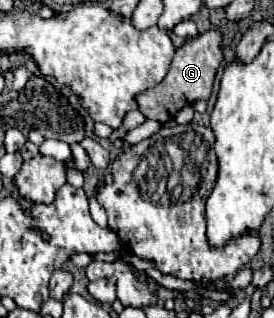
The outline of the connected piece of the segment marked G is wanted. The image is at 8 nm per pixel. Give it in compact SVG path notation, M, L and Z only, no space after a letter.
M207 30L203 34L197 34L195 38L187 40L181 48L175 50L167 76L151 90L143 90L143 94L139 94L137 98L139 110L147 118L153 118L165 124L183 106L193 104L195 100L209 100L213 82L215 82L215 74L221 64L223 64L223 34L219 30Z

